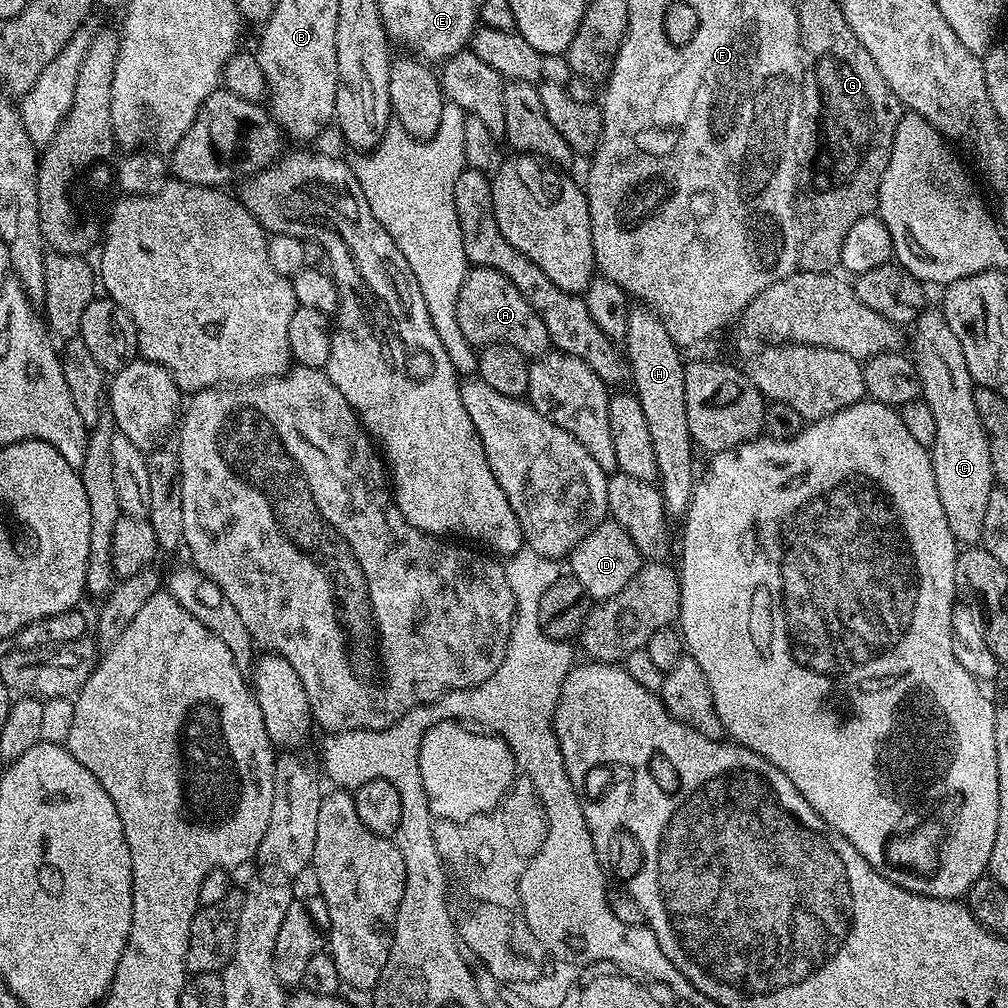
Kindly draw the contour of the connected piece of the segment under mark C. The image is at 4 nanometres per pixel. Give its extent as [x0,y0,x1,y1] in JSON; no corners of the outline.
[911,307,994,546]

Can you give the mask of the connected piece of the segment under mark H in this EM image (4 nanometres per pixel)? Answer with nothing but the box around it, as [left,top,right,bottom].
[622,306,696,517]

